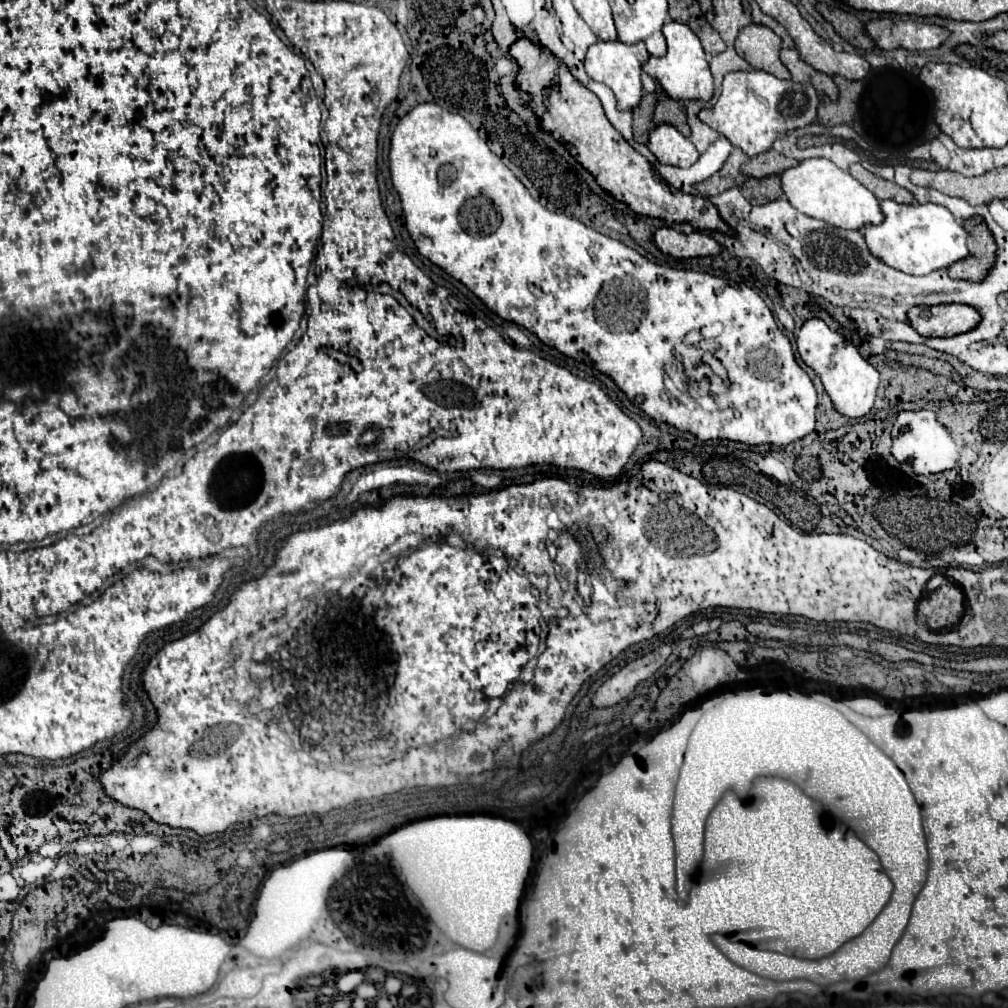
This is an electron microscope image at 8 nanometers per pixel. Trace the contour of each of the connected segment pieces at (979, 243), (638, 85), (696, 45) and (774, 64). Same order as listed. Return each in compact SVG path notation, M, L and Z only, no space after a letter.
M970 218L964 222L964 228L970 232L968 238L968 258L952 264L948 268L950 278L962 278L970 282L980 282L986 278L986 274L992 270L996 260L996 242L988 226L978 220Z
M600 40L588 48L586 72L592 80L602 82L602 84L612 88L612 92L616 94L620 110L632 110L640 104L642 94L644 94L640 74L642 74L642 64L648 58L650 58L650 54L642 42L640 44L624 44L620 40L614 40L614 42L602 42Z
M680 22L664 24L664 38L668 42L668 52L662 58L650 58L644 64L644 72L658 80L662 88L674 100L710 100L712 98L712 74L706 62L704 48L690 26Z
M748 24L738 32L736 52L756 70L774 74L776 78L790 78L788 68L780 62L780 38L762 24Z

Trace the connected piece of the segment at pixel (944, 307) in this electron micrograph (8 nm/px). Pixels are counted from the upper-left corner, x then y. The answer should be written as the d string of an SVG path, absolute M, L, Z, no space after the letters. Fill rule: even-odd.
M938 304L938 306L912 306L908 322L920 336L956 336L968 332L980 322L980 314L966 304Z

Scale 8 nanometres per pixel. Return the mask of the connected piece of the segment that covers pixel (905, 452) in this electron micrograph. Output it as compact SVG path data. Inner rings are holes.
M906 410L898 414L892 428L892 456L898 462L910 462L916 474L938 474L956 468L960 454L950 430L938 422L932 410Z

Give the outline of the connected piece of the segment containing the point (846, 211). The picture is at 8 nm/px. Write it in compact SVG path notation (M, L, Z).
M828 158L802 160L798 166L782 172L780 178L788 202L806 216L824 220L830 226L846 228L846 230L860 230L866 224L884 222L880 200L866 186L862 186L850 172L840 170Z

